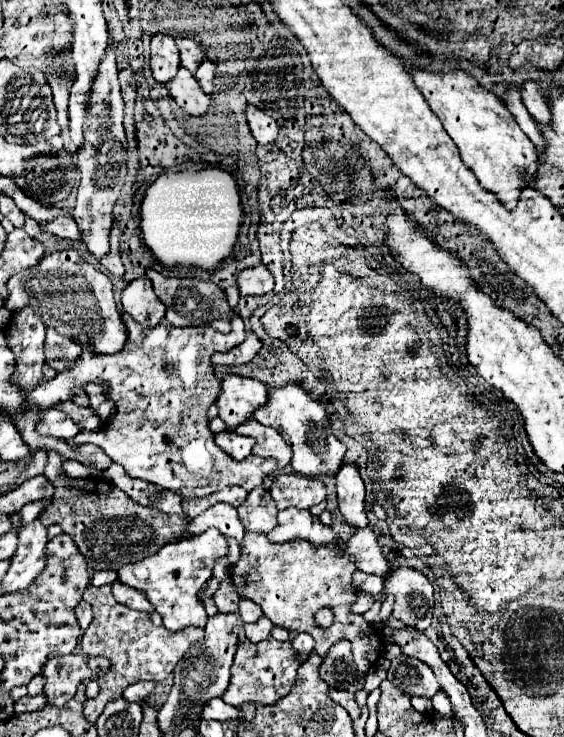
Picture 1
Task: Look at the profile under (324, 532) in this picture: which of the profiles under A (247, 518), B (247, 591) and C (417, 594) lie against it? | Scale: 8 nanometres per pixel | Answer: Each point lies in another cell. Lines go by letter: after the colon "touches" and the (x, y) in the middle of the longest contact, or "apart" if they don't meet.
A: touches (275, 524)
B: touches (300, 538)
C: apart

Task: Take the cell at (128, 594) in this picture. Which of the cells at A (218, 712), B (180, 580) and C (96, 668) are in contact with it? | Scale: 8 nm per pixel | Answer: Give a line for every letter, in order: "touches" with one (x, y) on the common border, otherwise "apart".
A: apart
B: touches (139, 591)
C: apart

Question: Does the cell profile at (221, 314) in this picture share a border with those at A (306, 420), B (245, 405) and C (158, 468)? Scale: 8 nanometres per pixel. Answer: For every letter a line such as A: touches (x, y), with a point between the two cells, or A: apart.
A: apart
B: apart
C: touches (203, 326)

